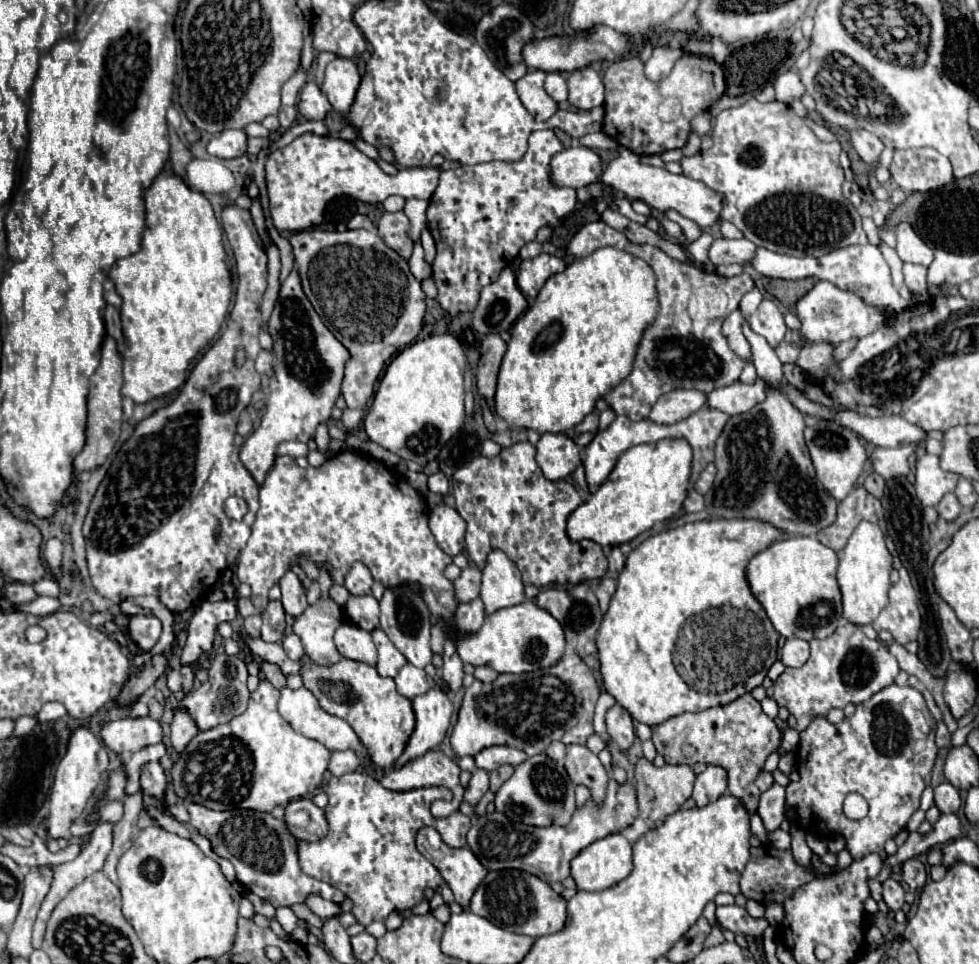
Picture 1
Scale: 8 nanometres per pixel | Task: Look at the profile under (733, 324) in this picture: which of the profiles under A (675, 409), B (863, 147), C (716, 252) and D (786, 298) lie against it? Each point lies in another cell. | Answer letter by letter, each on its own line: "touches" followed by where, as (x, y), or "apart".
A: apart
B: apart
C: apart
D: apart

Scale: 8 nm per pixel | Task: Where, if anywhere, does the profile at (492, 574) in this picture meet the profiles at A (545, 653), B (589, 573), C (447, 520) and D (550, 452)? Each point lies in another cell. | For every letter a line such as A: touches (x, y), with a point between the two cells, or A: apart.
A: touches (506, 607)
B: touches (508, 559)
C: apart
D: apart

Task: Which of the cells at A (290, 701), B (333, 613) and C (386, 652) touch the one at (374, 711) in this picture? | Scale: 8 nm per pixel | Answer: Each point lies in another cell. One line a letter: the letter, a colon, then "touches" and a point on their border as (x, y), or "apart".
A: touches (337, 716)
B: touches (324, 665)
C: touches (382, 675)

